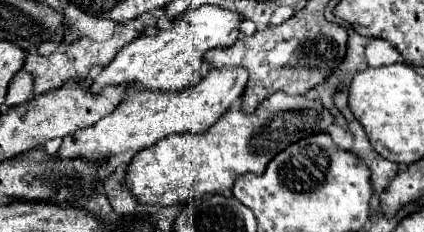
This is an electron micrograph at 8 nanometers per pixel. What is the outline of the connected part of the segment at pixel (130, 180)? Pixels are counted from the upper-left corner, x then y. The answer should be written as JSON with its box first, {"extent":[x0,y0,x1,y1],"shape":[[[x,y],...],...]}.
{"extent":[124,92,334,206],"shape":[[[276,92],[262,100],[252,114],[234,108],[222,114],[204,134],[166,136],[154,146],[140,150],[128,164],[124,184],[140,204],[148,206],[172,206],[206,194],[224,194],[232,190],[238,176],[246,172],[262,174],[268,162],[286,146],[300,138],[326,132],[330,124],[334,124],[334,118],[320,100]]]}

